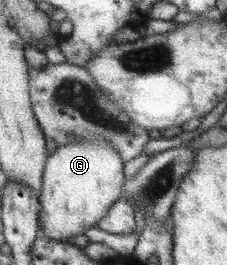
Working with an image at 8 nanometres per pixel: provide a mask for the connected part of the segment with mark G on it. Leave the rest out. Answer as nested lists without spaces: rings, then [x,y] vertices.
[[[82,140],[77,144],[59,146],[48,156],[42,178],[39,204],[39,235],[51,241],[67,243],[69,238],[82,235],[87,228],[109,212],[114,202],[124,196],[123,159],[104,140]]]

